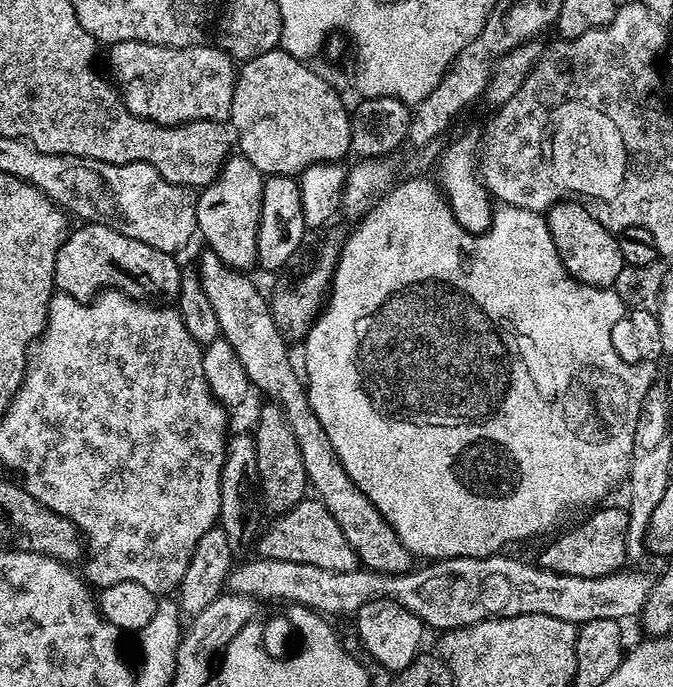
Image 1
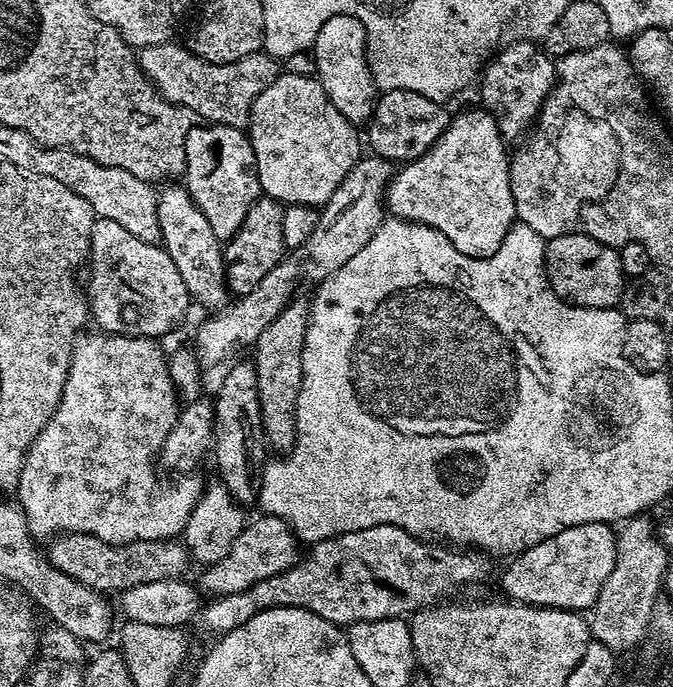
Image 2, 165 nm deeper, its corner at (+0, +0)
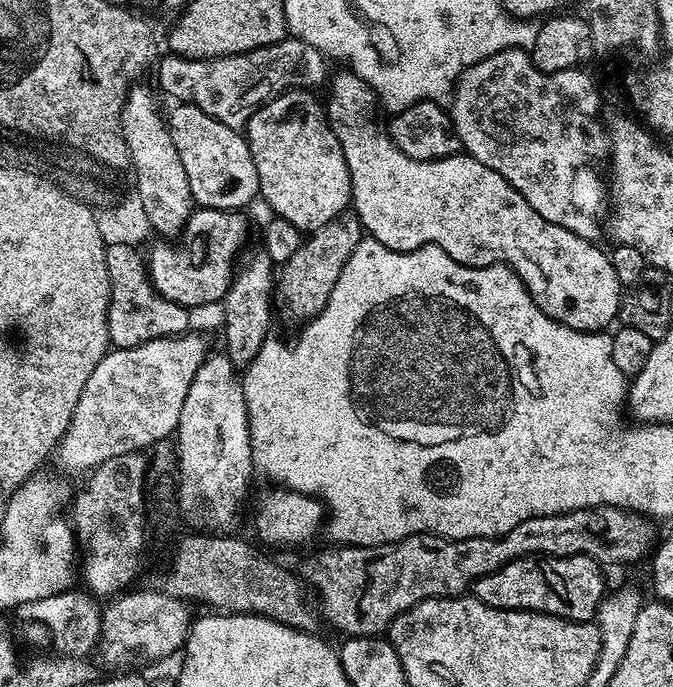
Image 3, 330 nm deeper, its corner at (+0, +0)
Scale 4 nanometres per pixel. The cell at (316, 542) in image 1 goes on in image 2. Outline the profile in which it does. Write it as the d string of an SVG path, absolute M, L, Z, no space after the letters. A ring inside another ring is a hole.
M267 514L257 515L257 520L245 523L243 530L234 538L234 546L226 553L226 558L207 565L200 576L199 587L213 597L226 594L238 594L246 590L246 586L254 586L254 582L262 582L262 578L274 578L274 574L282 574L290 570L302 559L302 544L297 540L292 527L286 520Z

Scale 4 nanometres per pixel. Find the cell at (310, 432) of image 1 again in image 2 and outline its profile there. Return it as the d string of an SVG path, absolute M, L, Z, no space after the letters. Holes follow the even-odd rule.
M176 182L164 187L159 189L156 198L160 244L166 250L166 254L174 258L174 266L178 266L178 274L182 274L182 282L186 282L189 297L195 303L197 300L202 307L208 308L206 310L217 310L230 300L222 242L214 234L210 222L206 222L206 214L198 210L187 187Z

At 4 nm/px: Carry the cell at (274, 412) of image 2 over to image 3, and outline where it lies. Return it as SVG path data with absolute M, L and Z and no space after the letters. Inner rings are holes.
M352 210L338 212L333 220L326 222L326 226L311 229L301 239L290 262L279 265L278 279L274 284L275 299L279 307L280 304L284 307L290 319L307 322L324 309L334 290L334 282L338 282L338 274L342 274L342 266L346 266L350 254L354 254L361 239L360 220Z

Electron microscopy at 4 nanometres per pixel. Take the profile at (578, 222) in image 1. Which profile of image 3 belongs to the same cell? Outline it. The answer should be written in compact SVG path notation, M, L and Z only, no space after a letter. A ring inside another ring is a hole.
M344 70L341 76L334 76L331 77L332 93L328 96L328 104L326 100L328 121L344 155L345 169L350 174L351 207L360 220L361 229L371 239L382 242L382 246L395 252L413 252L427 244L437 244L454 258L454 262L471 268L507 264L516 271L542 314L575 332L598 332L607 329L607 324L617 319L622 285L618 282L618 274L614 274L611 255L603 252L599 243L584 240L554 222L546 222L546 218L542 218L542 214L538 214L500 172L482 166L482 162L472 156L457 154L441 160L415 160L402 154L382 120L380 124L376 117L378 101L372 88L348 70Z

